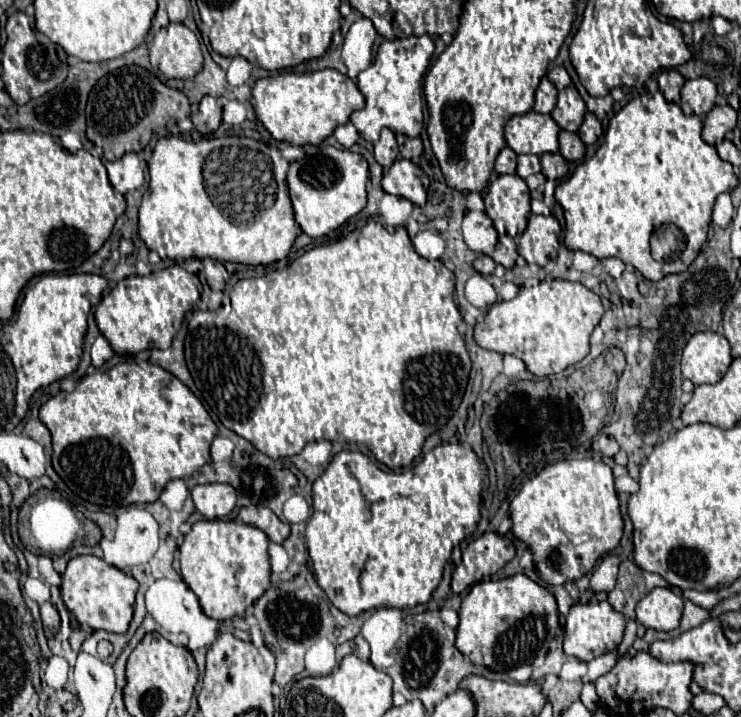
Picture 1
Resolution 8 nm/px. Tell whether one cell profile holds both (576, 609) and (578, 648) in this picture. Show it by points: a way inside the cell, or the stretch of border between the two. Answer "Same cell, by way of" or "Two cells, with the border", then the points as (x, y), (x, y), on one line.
Same cell, by way of (580, 641)

